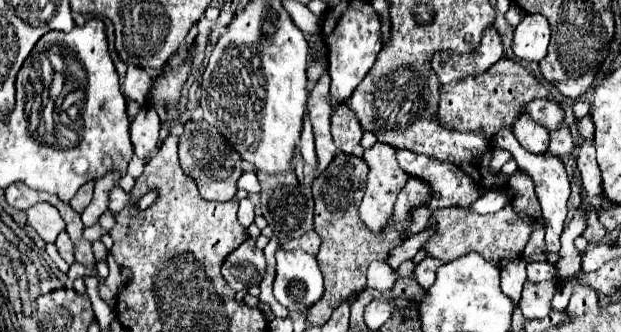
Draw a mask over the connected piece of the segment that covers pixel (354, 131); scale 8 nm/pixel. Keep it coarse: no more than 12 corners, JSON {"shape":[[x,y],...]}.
{"shape":[[340,105],[332,115],[332,137],[342,153],[356,153],[362,129]]}

